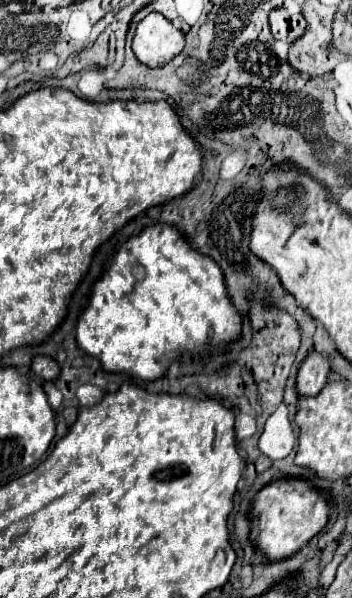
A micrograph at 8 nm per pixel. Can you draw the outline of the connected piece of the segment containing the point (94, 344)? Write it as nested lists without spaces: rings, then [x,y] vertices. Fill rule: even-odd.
[[[161,222],[147,226],[141,230],[141,234],[129,238],[125,246],[127,250],[117,250],[111,256],[103,276],[93,284],[91,300],[81,312],[75,328],[77,344],[87,354],[99,358],[107,372],[125,372],[139,376],[141,380],[157,380],[167,373],[175,354],[185,350],[203,352],[239,338],[241,316],[227,298],[223,270],[219,264],[215,264],[215,260],[191,248],[175,226]],[[135,262],[143,264],[147,270],[143,282],[137,282],[131,276],[131,264]]]

